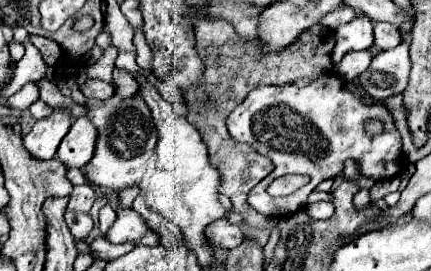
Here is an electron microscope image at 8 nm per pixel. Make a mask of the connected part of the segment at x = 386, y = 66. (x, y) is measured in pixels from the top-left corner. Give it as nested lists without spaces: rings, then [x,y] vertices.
[[[400,43],[394,49],[380,51],[368,71],[364,71],[358,79],[364,87],[364,91],[376,99],[382,101],[390,95],[398,95],[408,87],[408,75],[410,75],[412,63],[408,53],[408,43]]]

